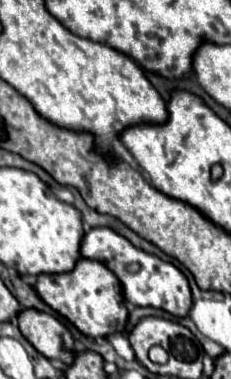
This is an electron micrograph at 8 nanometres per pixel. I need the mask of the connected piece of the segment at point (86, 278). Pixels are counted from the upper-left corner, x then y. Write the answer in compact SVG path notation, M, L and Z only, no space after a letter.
M79 259L75 269L61 275L39 275L35 283L37 295L59 315L71 321L81 333L89 337L105 337L125 329L127 307L119 279L99 261Z

